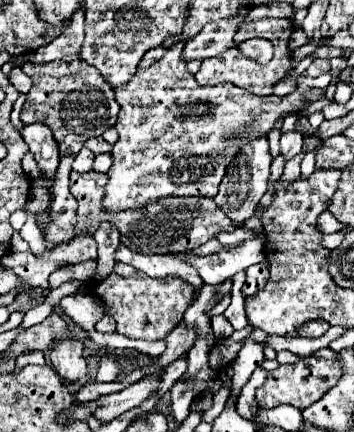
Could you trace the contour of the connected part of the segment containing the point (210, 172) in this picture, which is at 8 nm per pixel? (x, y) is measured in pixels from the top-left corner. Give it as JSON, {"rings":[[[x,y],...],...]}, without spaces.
{"rings":[[[176,43],[172,49],[166,51],[166,55],[154,63],[150,69],[138,69],[136,77],[128,85],[122,85],[116,89],[116,101],[120,105],[118,123],[114,125],[120,139],[112,147],[114,165],[110,167],[108,183],[106,183],[106,197],[102,201],[102,207],[106,211],[124,211],[132,207],[142,207],[146,203],[170,197],[170,195],[196,195],[196,197],[216,197],[218,185],[226,173],[226,167],[234,161],[234,157],[242,151],[242,147],[248,141],[254,141],[258,137],[264,137],[276,119],[284,117],[294,107],[302,107],[302,97],[316,101],[320,95],[324,95],[324,89],[310,89],[302,91],[296,89],[288,97],[258,97],[250,91],[244,91],[236,85],[198,85],[194,81],[194,75],[186,69],[186,59],[182,57],[184,45]]]}

